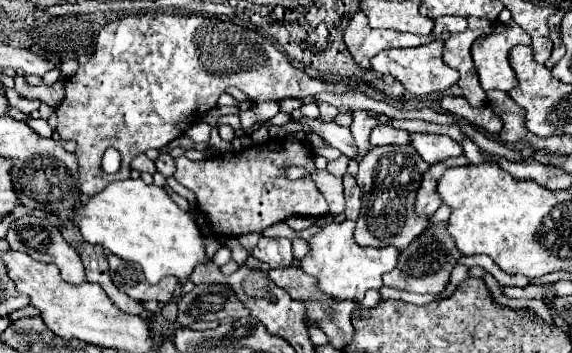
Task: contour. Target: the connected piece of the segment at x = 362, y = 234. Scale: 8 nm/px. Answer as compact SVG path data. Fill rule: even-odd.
M412 145L374 147L360 159L356 183L362 189L362 211L354 231L358 245L392 245L398 251L404 251L408 243L412 243L428 227L428 217L416 215L414 207L416 191L428 167L430 165L416 153Z

